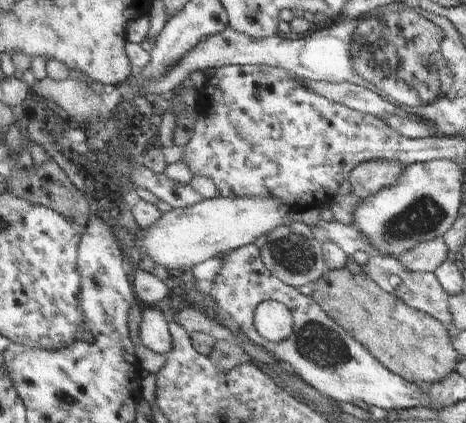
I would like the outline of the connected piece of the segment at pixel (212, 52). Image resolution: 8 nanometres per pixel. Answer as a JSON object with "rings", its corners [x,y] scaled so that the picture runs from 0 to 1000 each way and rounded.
{"rings":[[[734,47],[725,57],[708,54],[687,66],[670,66],[661,78],[646,85],[627,87],[601,80],[579,90],[536,90],[536,85],[513,78],[502,64],[489,59],[485,71],[433,90],[433,99],[425,99],[421,113],[412,113],[412,123],[403,123],[382,151],[373,151],[352,184],[322,194],[309,213],[309,225],[315,232],[333,229],[337,222],[358,227],[369,213],[382,213],[403,196],[403,184],[412,170],[433,168],[446,158],[571,154],[607,161],[633,173],[635,180],[652,180],[652,184],[665,184],[665,189],[717,194],[717,199],[742,194],[779,203],[785,213],[794,213],[794,217],[803,217],[803,222],[811,222],[815,232],[828,236],[828,227],[811,208],[781,194],[777,184],[768,184],[751,165],[751,137],[747,137],[742,113],[747,113],[755,71],[760,71],[760,47]]]}

